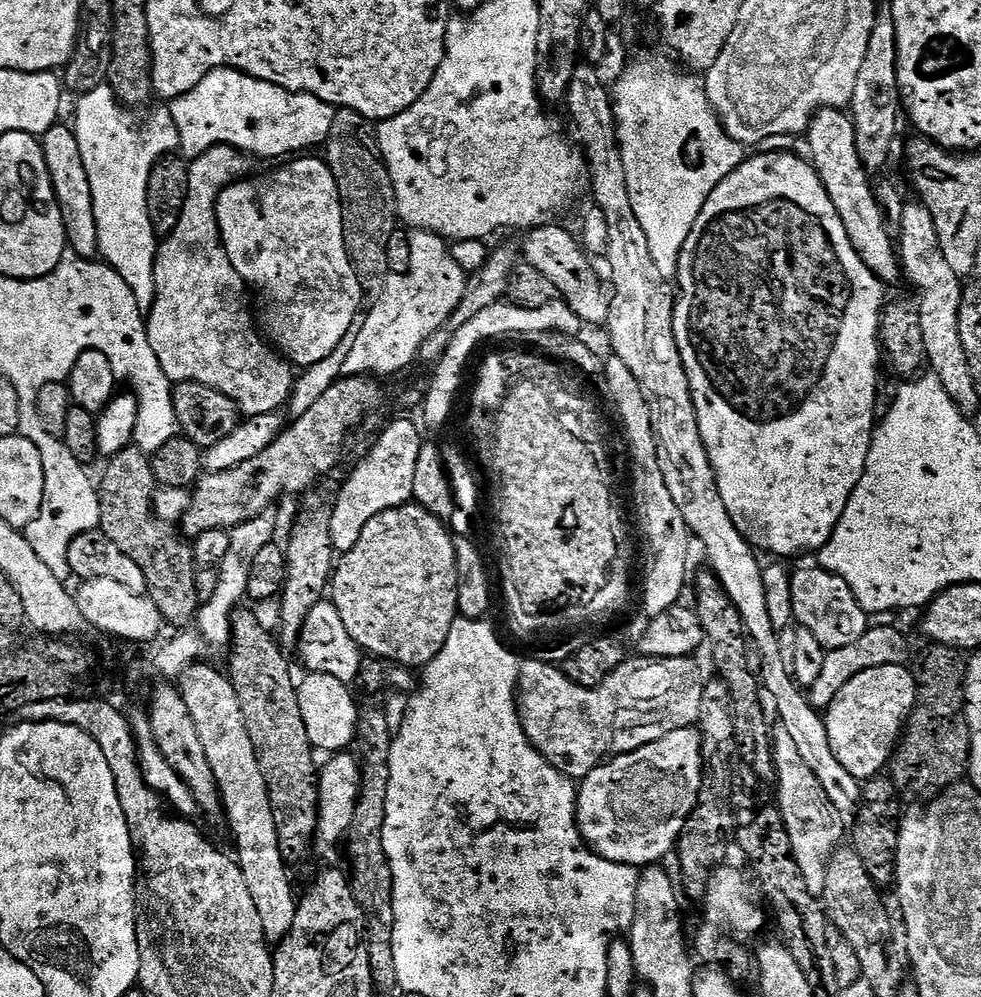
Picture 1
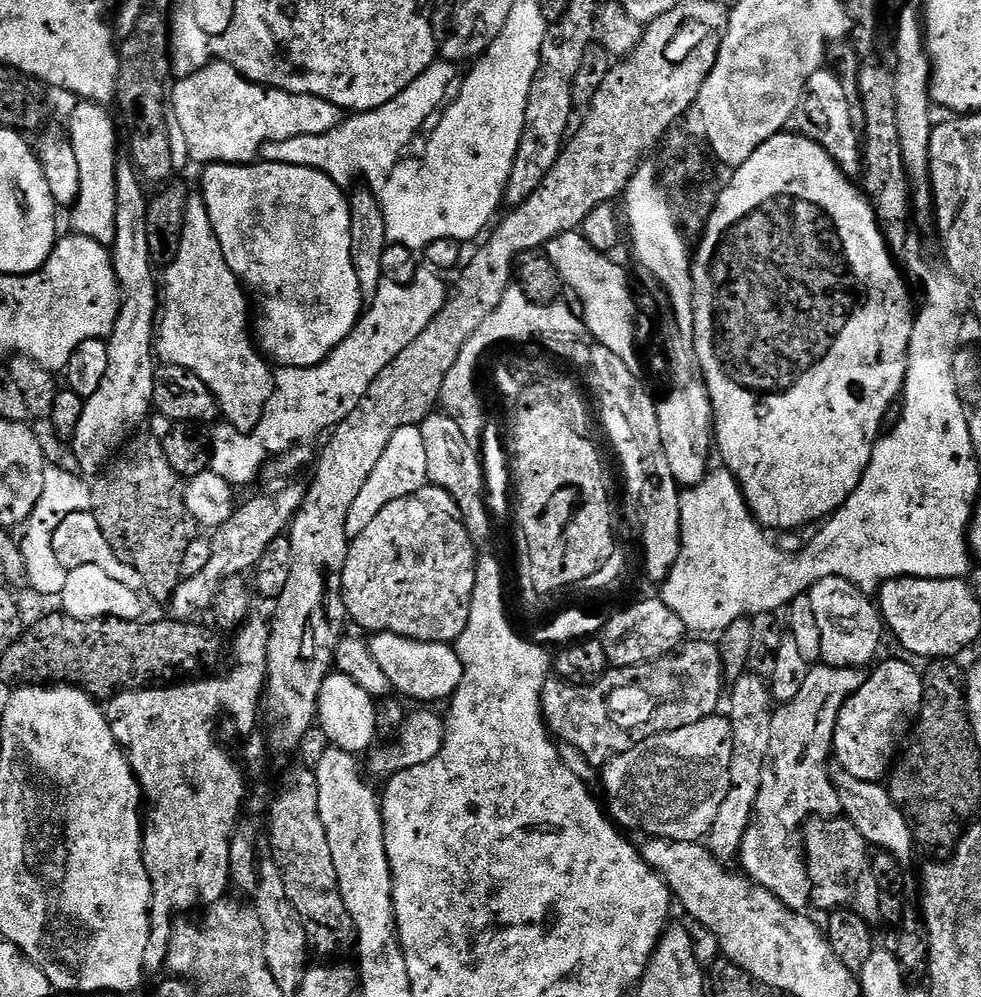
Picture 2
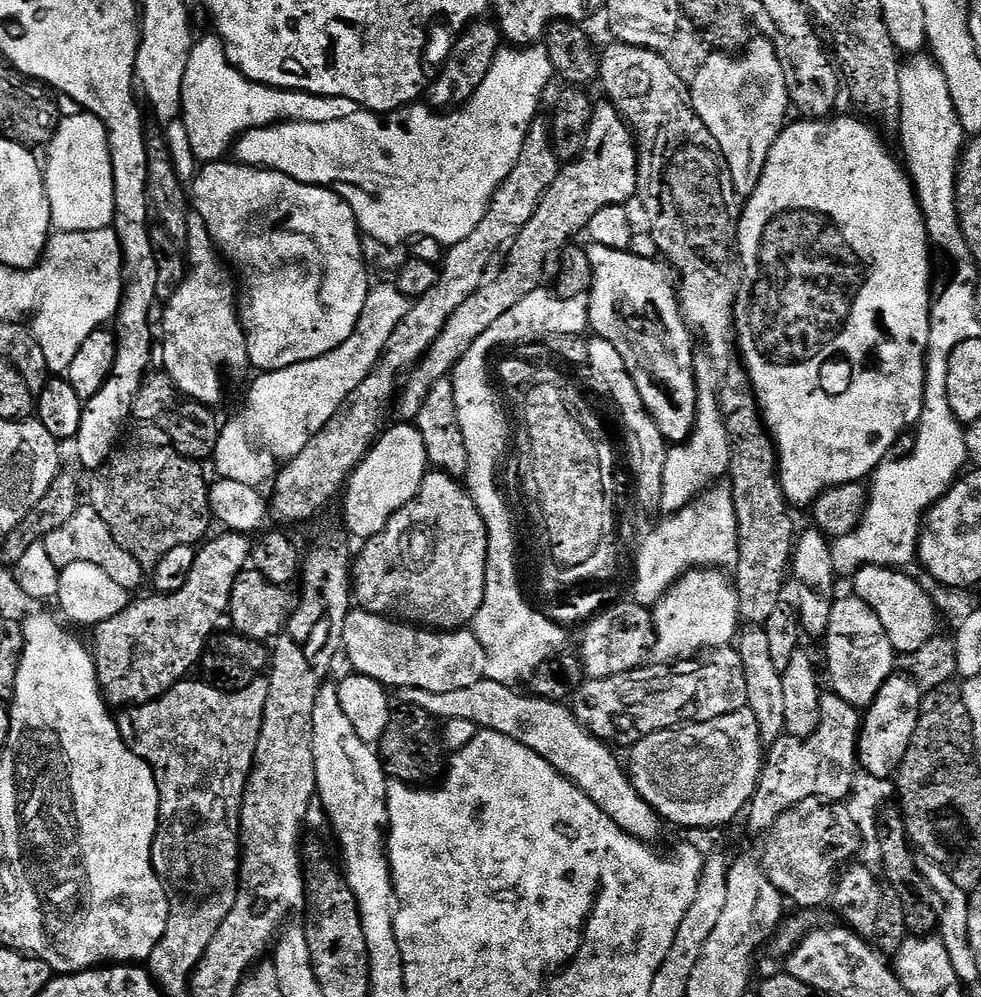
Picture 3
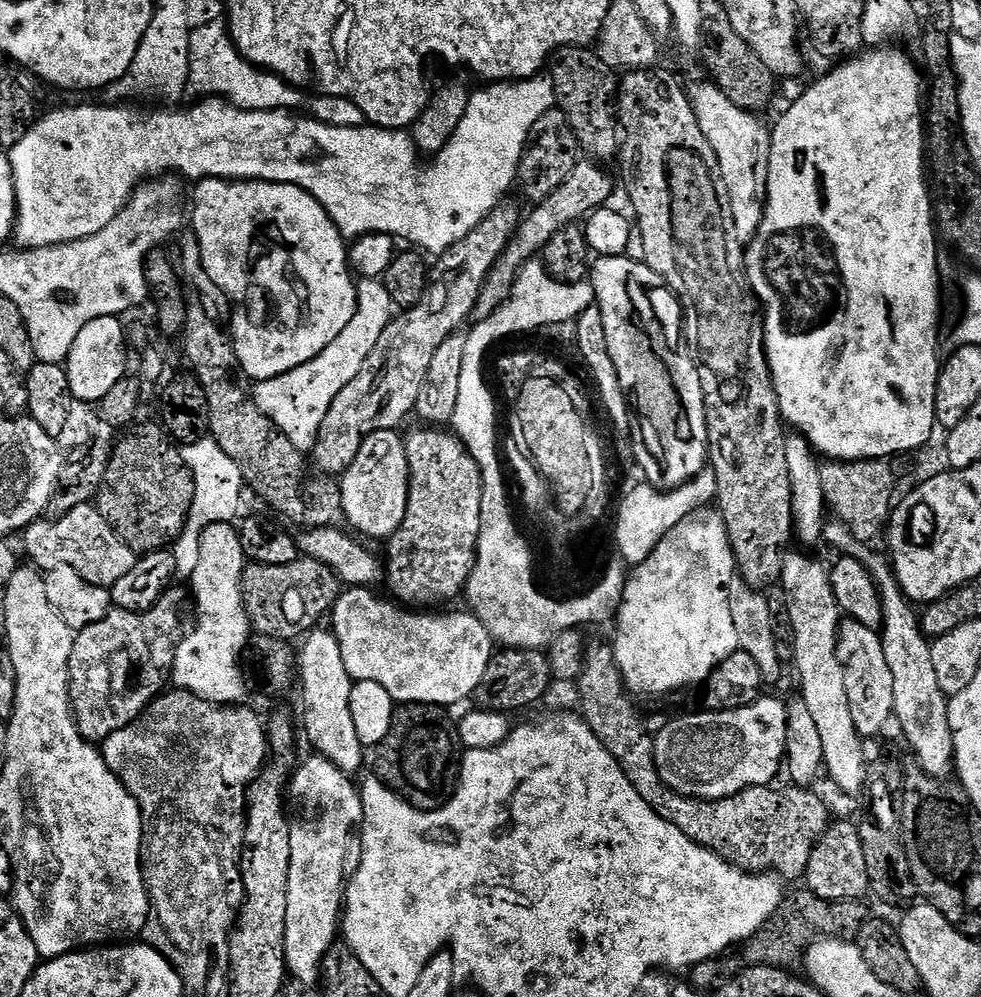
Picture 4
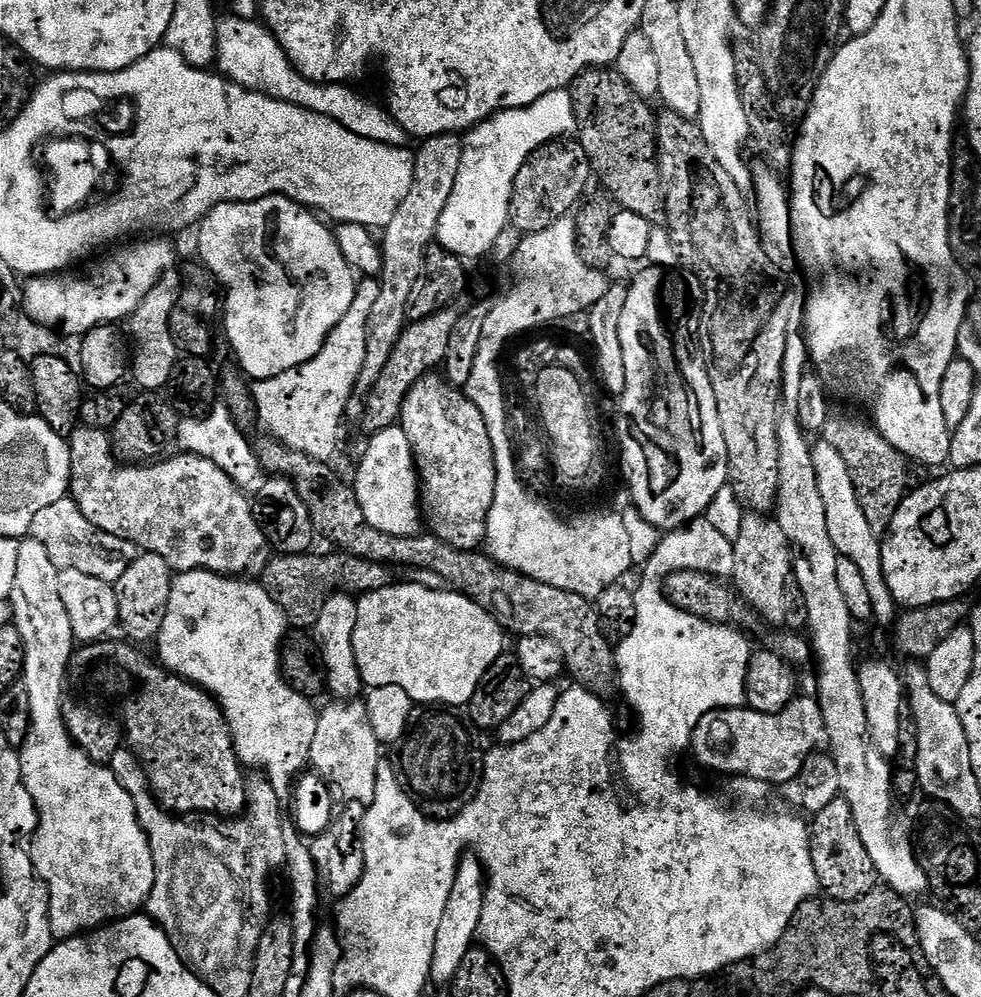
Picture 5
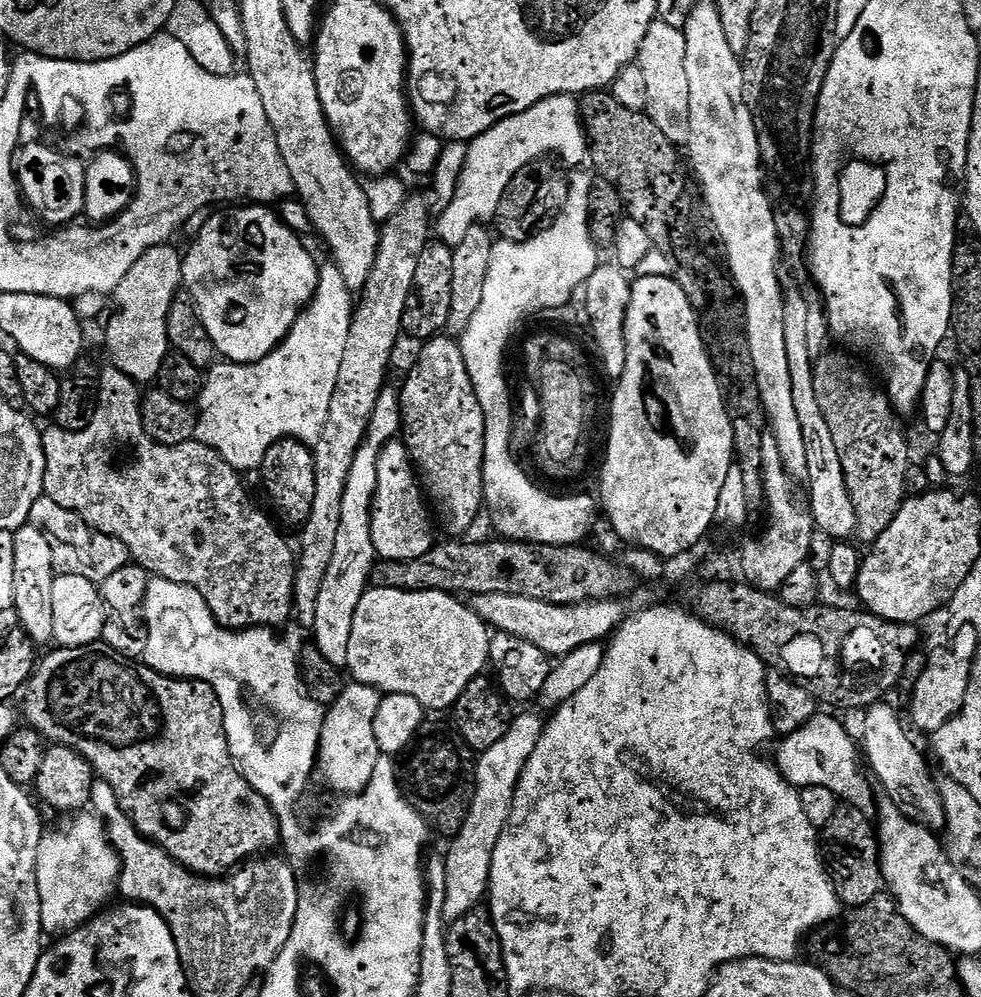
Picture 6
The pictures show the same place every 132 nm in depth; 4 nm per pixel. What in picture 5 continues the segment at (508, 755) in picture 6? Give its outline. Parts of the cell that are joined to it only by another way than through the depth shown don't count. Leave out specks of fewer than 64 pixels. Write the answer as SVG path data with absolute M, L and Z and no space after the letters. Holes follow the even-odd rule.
M472 854L465 855L456 871L454 890L450 890L450 898L446 898L446 914L442 914L442 923L438 926L438 938L434 942L432 959L433 981L455 981L456 972L462 966L466 954L472 951L480 931L485 887L484 871L479 859Z

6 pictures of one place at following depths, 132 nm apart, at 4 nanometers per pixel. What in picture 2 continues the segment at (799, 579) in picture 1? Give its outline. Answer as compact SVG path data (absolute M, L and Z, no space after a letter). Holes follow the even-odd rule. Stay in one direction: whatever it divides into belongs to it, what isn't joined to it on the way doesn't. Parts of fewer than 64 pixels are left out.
M837 576L822 578L807 593L821 630L821 661L831 668L864 668L880 648L882 621L877 605L867 595Z

